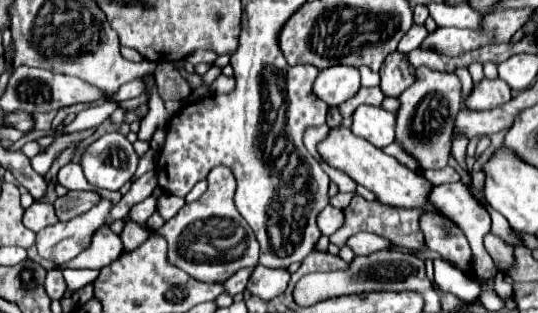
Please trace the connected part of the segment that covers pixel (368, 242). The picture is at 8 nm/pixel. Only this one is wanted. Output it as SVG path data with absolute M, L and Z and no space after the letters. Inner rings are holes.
M357 233L347 241L347 245L355 251L355 255L371 255L375 251L393 247L393 243L389 239L373 235L373 233Z

